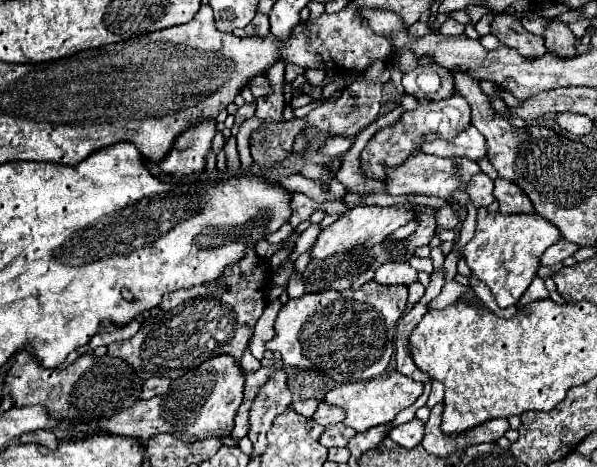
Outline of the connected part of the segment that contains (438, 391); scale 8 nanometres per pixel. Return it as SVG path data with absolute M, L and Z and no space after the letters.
M432 382L432 392L430 392L430 398L426 402L428 408L434 408L436 404L440 404L444 398L444 386L440 382Z

